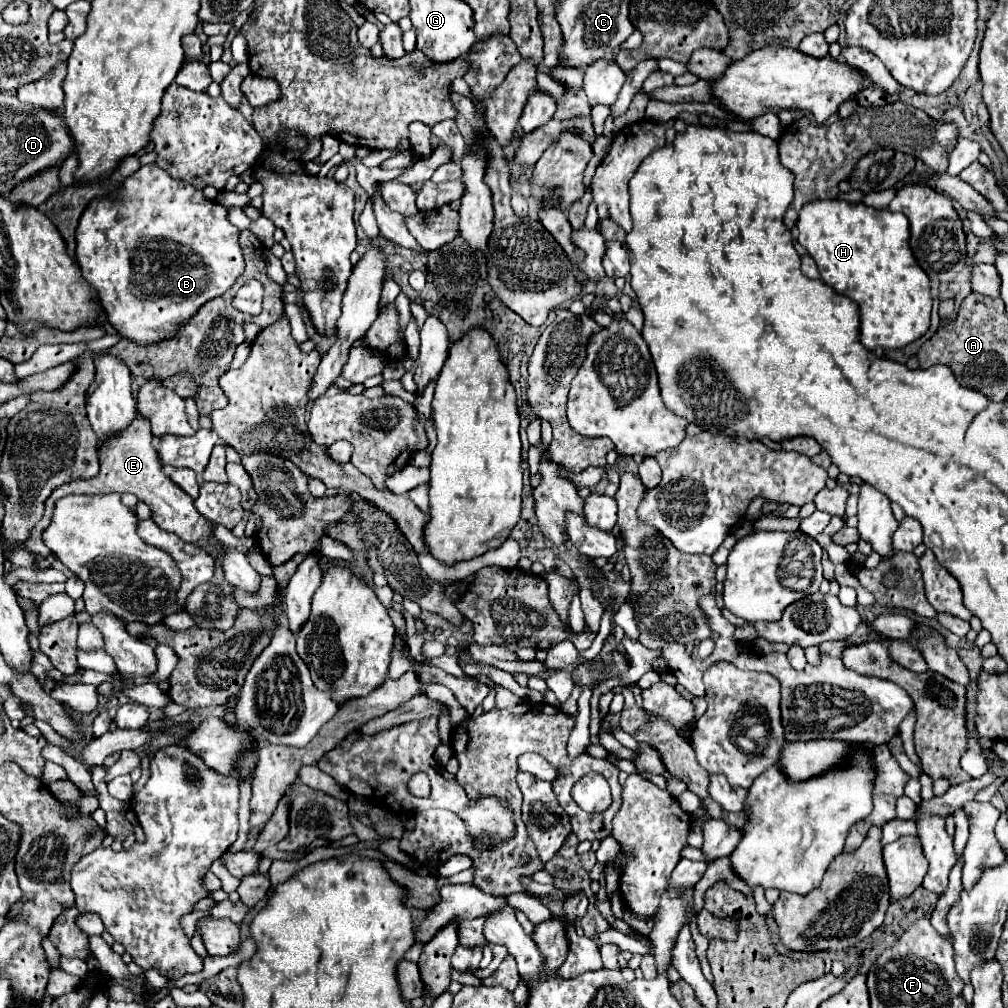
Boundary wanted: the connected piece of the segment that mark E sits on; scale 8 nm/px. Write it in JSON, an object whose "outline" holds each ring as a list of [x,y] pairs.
{"outline":[[[139,414],[137,418],[133,420],[133,424],[119,436],[107,440],[107,446],[101,446],[99,450],[99,460],[101,460],[101,472],[97,478],[91,478],[91,480],[73,480],[69,484],[63,484],[59,490],[55,490],[47,502],[45,502],[45,514],[43,514],[43,520],[33,528],[31,532],[31,538],[25,542],[25,548],[37,556],[43,556],[47,558],[49,556],[49,550],[47,546],[43,544],[43,530],[49,526],[51,518],[53,518],[53,510],[55,510],[55,502],[63,496],[69,496],[69,494],[109,494],[109,492],[115,492],[115,494],[125,494],[125,492],[131,492],[135,494],[141,502],[145,502],[149,508],[151,508],[151,514],[153,514],[153,522],[161,528],[161,530],[167,530],[171,534],[177,534],[179,538],[183,538],[183,542],[191,542],[195,546],[199,546],[199,542],[207,542],[207,538],[213,538],[213,524],[203,518],[195,506],[193,506],[193,498],[189,494],[185,494],[179,486],[175,486],[165,474],[163,474],[163,468],[161,468],[161,462],[159,462],[159,456],[157,456],[157,450],[153,448],[151,444],[153,440],[153,434],[151,434],[151,428],[149,428],[149,422],[143,420]]]}

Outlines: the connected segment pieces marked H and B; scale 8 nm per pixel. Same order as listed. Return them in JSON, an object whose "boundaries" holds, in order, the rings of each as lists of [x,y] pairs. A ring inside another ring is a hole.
{"boundaries":[[[[815,200],[799,212],[797,230],[797,240],[815,260],[821,280],[859,304],[861,344],[865,348],[905,348],[929,330],[931,286],[911,254],[905,214],[875,210],[863,202]]],[[[157,164],[141,166],[125,180],[119,192],[93,202],[83,212],[77,226],[75,256],[83,276],[99,290],[99,300],[109,324],[119,336],[137,346],[157,346],[157,342],[171,340],[199,306],[223,296],[245,270],[239,230],[229,222],[227,208],[207,200],[203,192],[191,184],[171,178]]]]}

